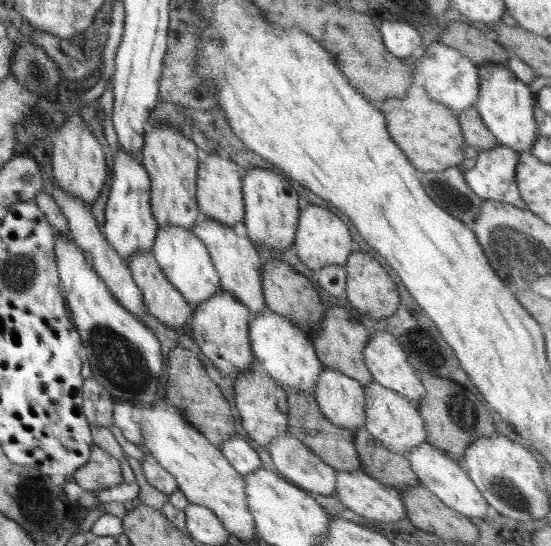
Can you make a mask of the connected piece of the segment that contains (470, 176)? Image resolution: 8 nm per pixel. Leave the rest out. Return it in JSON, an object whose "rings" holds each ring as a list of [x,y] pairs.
{"rings":[[[499,143],[491,149],[478,150],[475,166],[463,174],[466,184],[484,200],[500,201],[526,209],[515,181],[518,154]]]}

